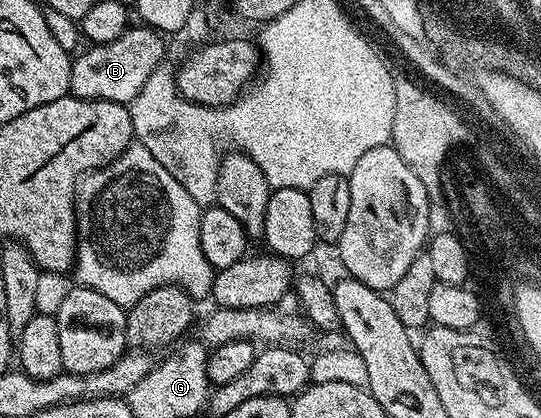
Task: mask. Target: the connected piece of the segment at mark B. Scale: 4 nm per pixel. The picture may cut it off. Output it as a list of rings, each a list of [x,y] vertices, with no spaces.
[[[130,25],[115,41],[86,46],[73,59],[70,92],[76,99],[102,99],[128,105],[139,89],[147,85],[147,77],[158,74],[157,66],[165,55],[165,43],[161,39],[164,38],[151,27]]]

